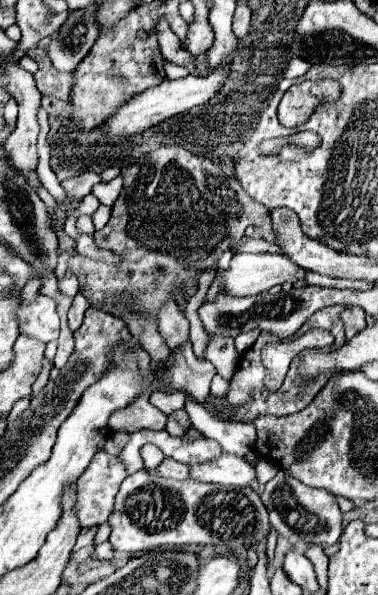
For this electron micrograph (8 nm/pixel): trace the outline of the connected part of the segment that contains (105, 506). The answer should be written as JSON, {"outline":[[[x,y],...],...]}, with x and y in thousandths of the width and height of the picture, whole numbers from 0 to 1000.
{"outline":[[[272,755],[251,761],[251,768],[241,771],[241,782],[204,805],[204,869],[214,886],[251,886],[283,876],[283,869],[299,859],[299,842],[315,825],[315,815],[331,802],[336,802],[336,792],[320,782],[315,768],[288,765]]]}

